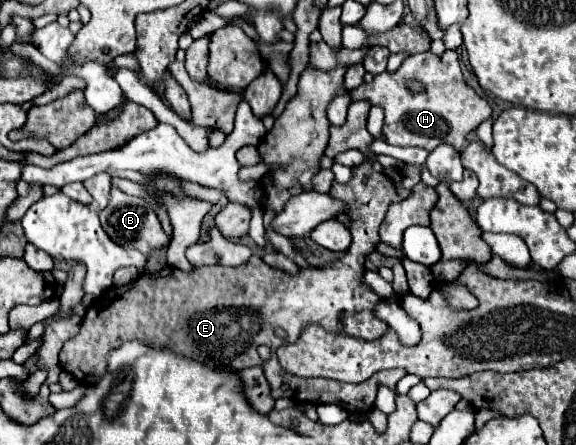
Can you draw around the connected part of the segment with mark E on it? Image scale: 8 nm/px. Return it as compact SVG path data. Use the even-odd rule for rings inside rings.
M366 159L354 167L354 177L348 183L334 183L330 193L356 205L356 209L348 213L352 217L350 233L354 235L354 243L340 261L322 269L302 269L296 277L268 267L260 257L252 257L248 265L236 269L204 265L182 271L166 265L158 273L144 273L126 287L126 293L118 295L118 289L112 287L88 307L78 335L68 339L60 349L60 367L80 385L92 387L108 373L108 353L118 349L124 341L138 341L228 373L262 365L272 399L288 397L316 405L334 403L350 413L370 411L374 407L376 387L388 385L394 389L396 381L406 375L404 369L380 371L362 383L340 383L336 379L300 379L284 373L276 359L276 349L284 341L296 341L310 325L364 341L378 339L386 329L386 323L372 315L372 305L378 303L380 297L362 285L362 273L364 257L374 251L374 245L380 241L378 227L384 221L386 209L394 201L408 197L408 191L402 187L402 173L398 169L384 169L378 161ZM276 327L286 331L286 339L274 333ZM258 345L272 349L268 363L260 361L256 353Z

